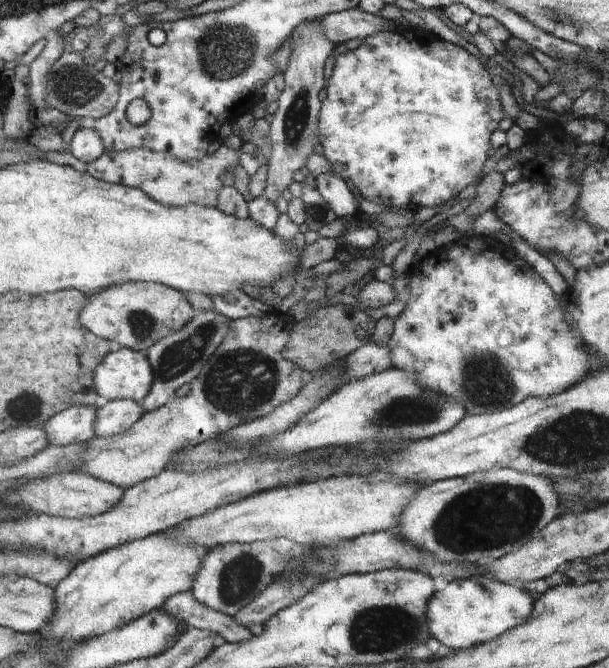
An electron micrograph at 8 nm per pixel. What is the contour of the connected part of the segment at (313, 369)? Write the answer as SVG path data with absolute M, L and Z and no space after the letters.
M338 304L318 308L292 328L282 357L296 363L302 370L316 374L331 364L342 362L351 352L370 341L376 323L360 306Z

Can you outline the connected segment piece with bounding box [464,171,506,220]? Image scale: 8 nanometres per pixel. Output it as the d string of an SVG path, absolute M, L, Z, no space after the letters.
M490 171L473 189L474 202L465 209L466 214L471 214L475 220L482 213L496 204L505 187L504 174Z

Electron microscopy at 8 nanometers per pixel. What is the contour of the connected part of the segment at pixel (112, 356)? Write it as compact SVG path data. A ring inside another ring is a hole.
M122 347L110 351L97 366L97 391L107 399L132 399L141 404L152 386L154 375L144 353Z

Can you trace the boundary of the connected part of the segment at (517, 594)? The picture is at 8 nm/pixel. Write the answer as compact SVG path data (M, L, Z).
M482 575L454 579L438 585L428 604L430 636L436 638L443 649L469 649L521 625L533 612L532 605L524 588L518 589Z

